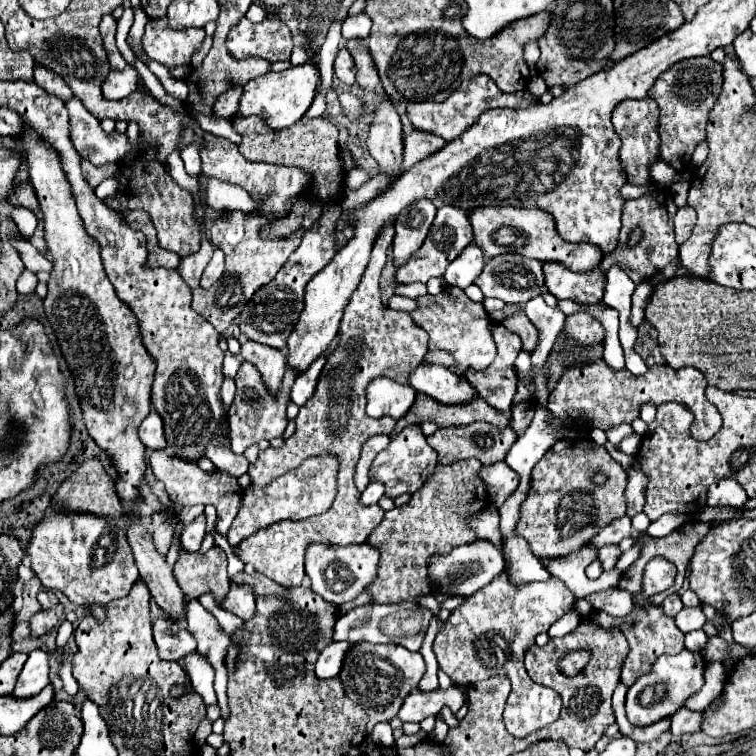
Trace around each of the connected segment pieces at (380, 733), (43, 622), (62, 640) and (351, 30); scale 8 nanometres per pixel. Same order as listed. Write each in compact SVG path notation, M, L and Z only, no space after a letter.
M380 722L378 726L374 726L370 740L374 740L374 744L378 748L390 748L394 746L394 736L392 736L392 728L388 722Z
M62 604L52 606L48 610L40 610L38 614L34 614L30 618L30 628L32 628L32 636L42 636L48 630L52 630L60 620L64 620L64 608Z
M68 620L63 621L62 624L59 626L56 638L56 650L60 654L64 653L65 645L73 632L73 624Z
M356 14L356 16L348 16L342 24L342 38L348 40L364 40L370 36L370 28L372 28L372 20L366 14Z

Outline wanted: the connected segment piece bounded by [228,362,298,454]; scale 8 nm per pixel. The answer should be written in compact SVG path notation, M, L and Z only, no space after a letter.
M242 362L242 366L238 370L238 376L236 376L236 396L234 396L234 402L228 410L234 454L244 454L244 450L248 446L258 444L260 440L272 440L272 438L280 438L284 434L286 424L288 424L286 406L290 402L290 388L292 388L296 378L298 378L298 374L290 366L286 366L282 386L280 386L278 392L272 394L266 388L260 372L254 370L254 366L250 362Z

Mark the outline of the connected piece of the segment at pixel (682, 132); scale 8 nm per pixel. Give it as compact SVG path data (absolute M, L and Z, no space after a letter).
M688 58L660 74L648 96L660 106L660 160L672 164L678 172L688 168L694 148L706 138L706 122L712 106L722 92L724 68L712 58Z

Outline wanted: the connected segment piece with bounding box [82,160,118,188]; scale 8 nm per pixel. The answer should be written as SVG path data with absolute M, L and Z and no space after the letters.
M82 160L82 174L84 174L86 182L88 182L92 188L96 188L96 186L98 186L102 180L106 180L106 178L112 178L112 176L116 174L116 170L118 170L118 164L94 166L94 164L90 164L90 162Z

